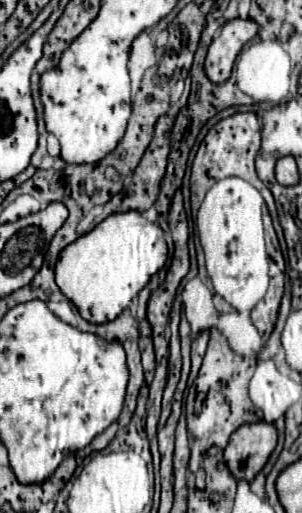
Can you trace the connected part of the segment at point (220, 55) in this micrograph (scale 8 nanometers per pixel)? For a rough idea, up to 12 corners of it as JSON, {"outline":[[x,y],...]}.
{"outline":[[233,18],[205,60],[211,82],[231,76],[237,54],[257,34],[251,18]]}

